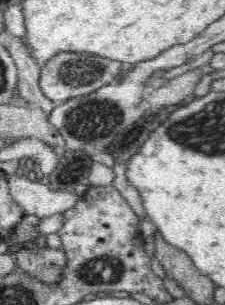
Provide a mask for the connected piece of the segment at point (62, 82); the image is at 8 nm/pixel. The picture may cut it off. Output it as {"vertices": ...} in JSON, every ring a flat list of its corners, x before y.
{"vertices":[[62,52,41,65,40,87,48,98,61,103,71,97,83,96,106,84,114,83,114,77,124,66,121,61,96,54,80,55]]}

